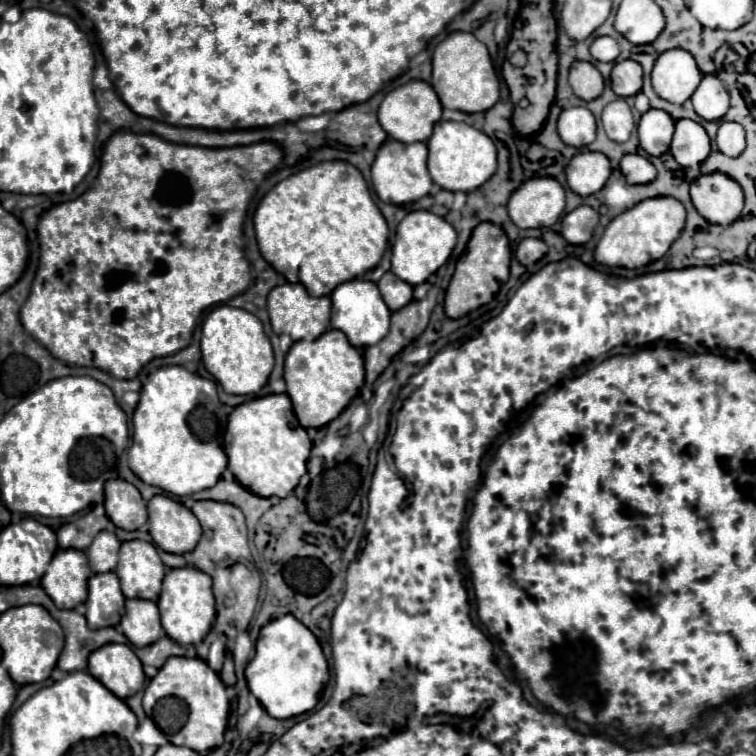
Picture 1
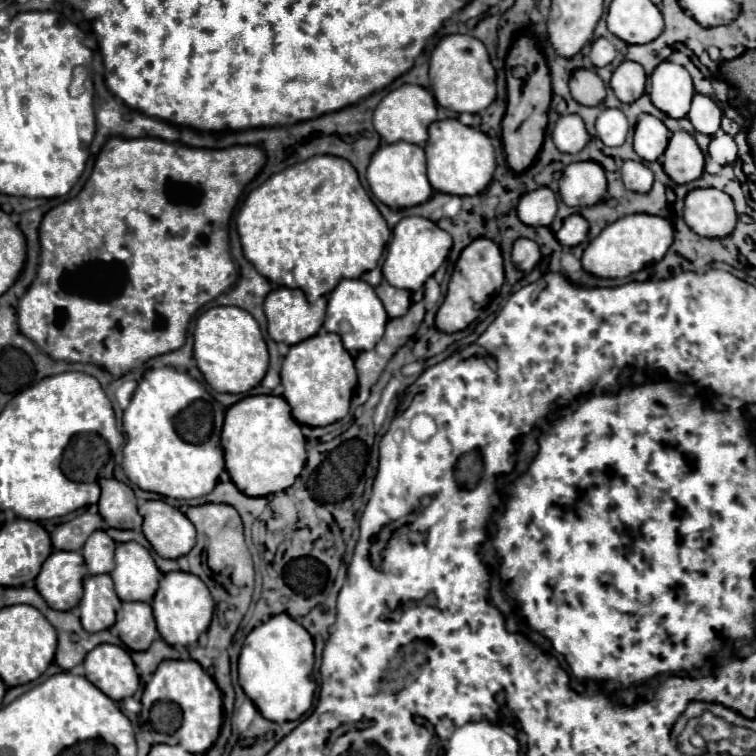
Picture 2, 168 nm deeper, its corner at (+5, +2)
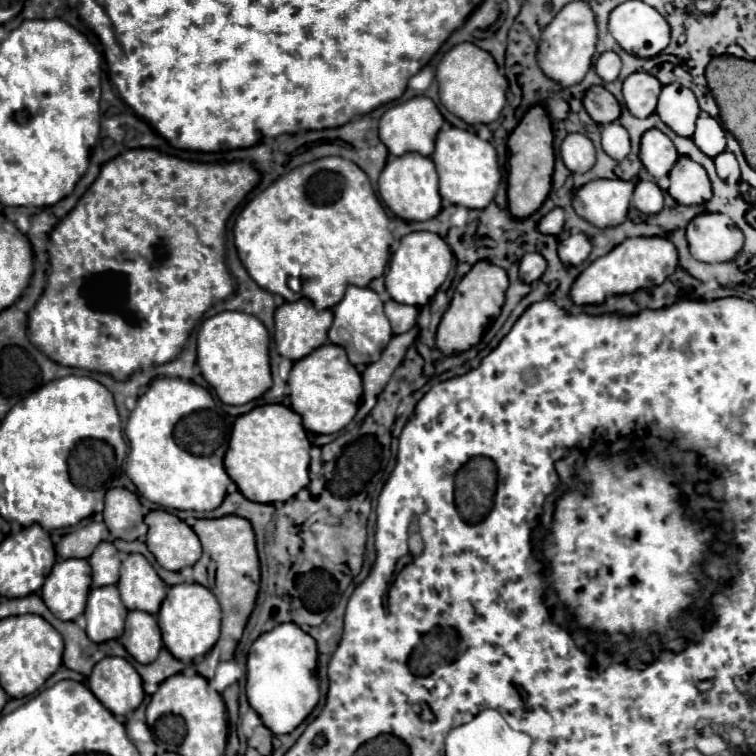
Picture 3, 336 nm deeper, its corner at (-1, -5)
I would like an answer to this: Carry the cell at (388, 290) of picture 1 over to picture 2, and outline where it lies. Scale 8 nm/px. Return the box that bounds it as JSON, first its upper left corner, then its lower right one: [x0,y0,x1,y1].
[375,280,411,318]

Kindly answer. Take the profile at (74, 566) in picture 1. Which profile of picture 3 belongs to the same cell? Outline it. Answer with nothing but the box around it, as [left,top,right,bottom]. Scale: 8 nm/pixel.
[41,559,91,621]

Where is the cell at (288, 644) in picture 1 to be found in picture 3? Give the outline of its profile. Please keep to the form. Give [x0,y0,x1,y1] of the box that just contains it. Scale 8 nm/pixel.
[247,623,319,733]

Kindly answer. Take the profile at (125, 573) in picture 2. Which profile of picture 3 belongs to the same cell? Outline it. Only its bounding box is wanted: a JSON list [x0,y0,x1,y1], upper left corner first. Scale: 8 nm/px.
[117,555,167,615]

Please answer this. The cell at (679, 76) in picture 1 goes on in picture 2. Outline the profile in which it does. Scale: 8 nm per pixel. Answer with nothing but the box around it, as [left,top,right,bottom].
[647,60,695,118]

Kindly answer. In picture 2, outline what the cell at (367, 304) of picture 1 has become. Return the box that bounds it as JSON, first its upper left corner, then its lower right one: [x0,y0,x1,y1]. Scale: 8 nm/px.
[323,280,389,352]

